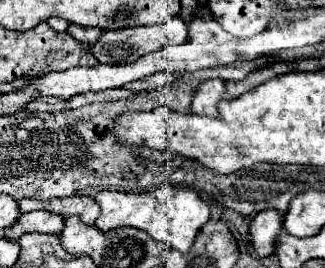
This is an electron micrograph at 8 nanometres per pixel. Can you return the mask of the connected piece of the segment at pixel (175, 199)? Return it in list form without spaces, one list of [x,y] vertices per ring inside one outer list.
[[[161,186],[153,192],[139,192],[139,194],[103,190],[95,196],[95,200],[101,206],[101,216],[95,222],[99,230],[107,232],[121,226],[133,226],[149,232],[153,238],[165,242],[167,246],[179,252],[187,252],[191,248],[199,228],[209,220],[209,206],[193,188]]]

